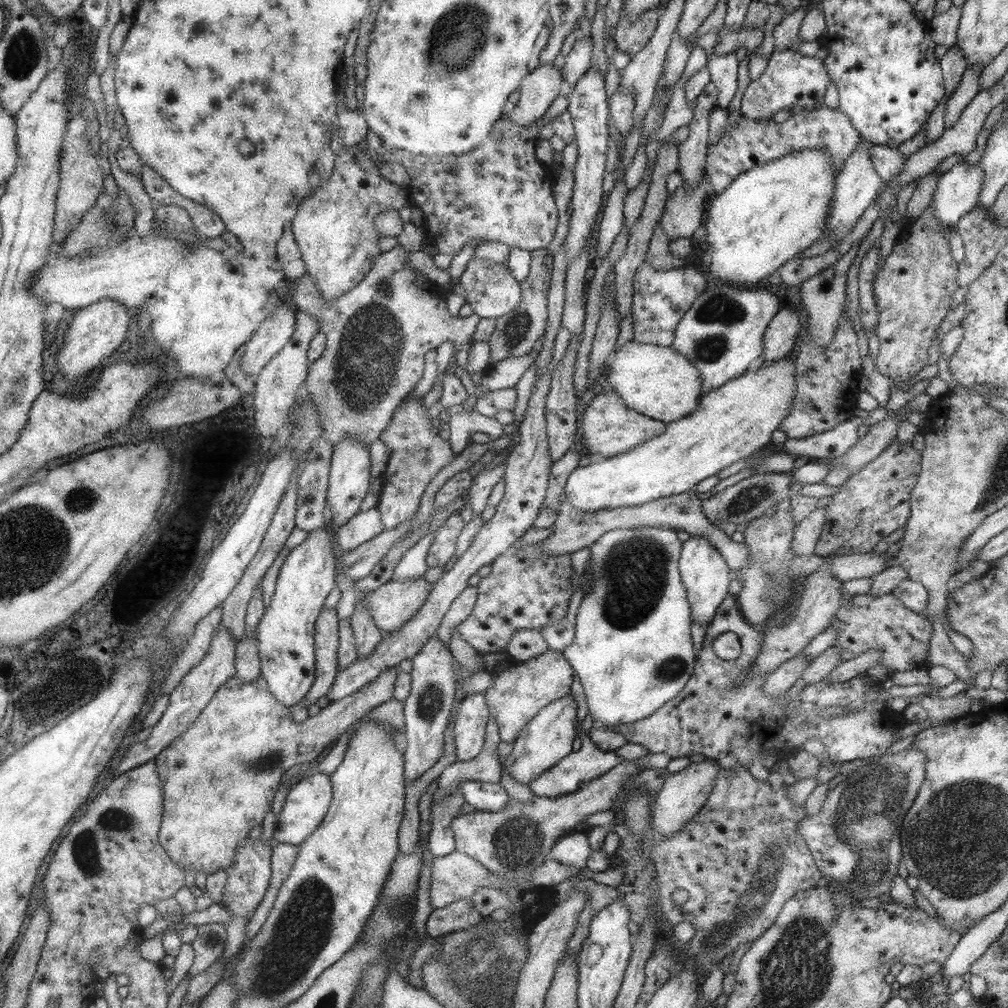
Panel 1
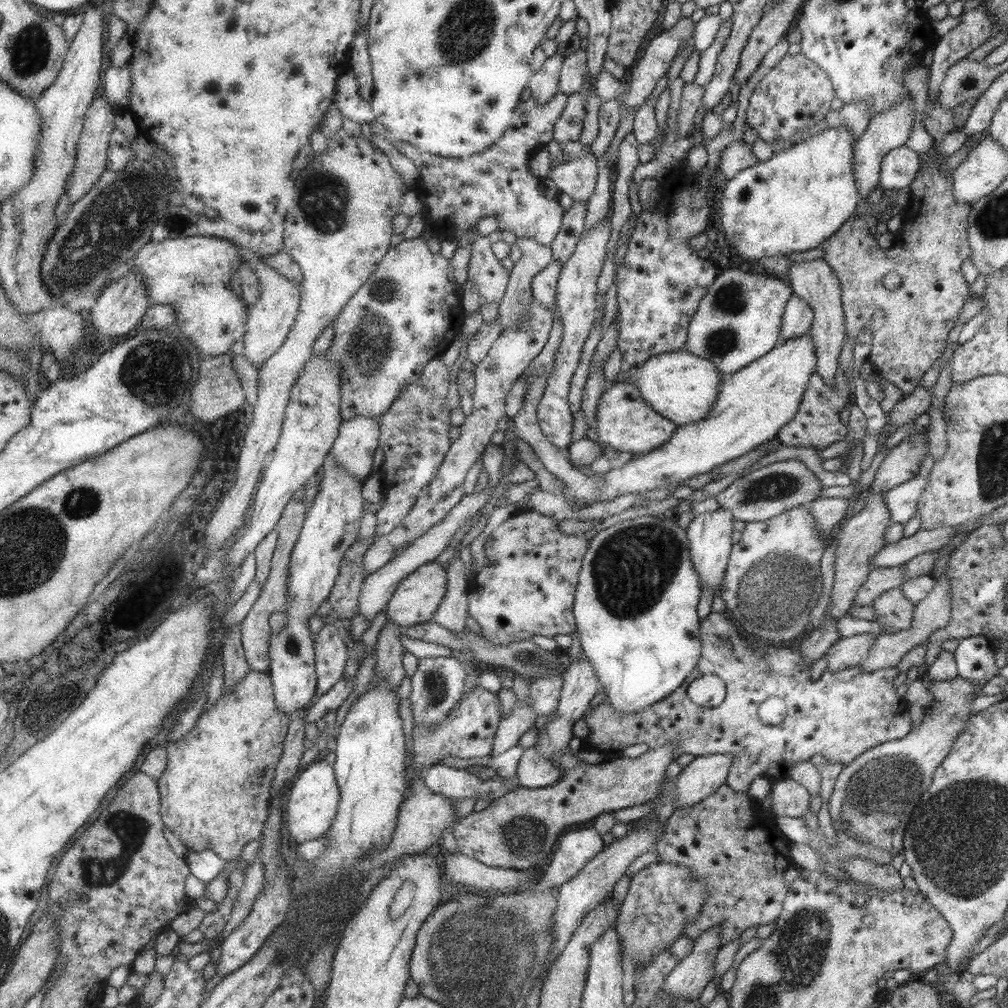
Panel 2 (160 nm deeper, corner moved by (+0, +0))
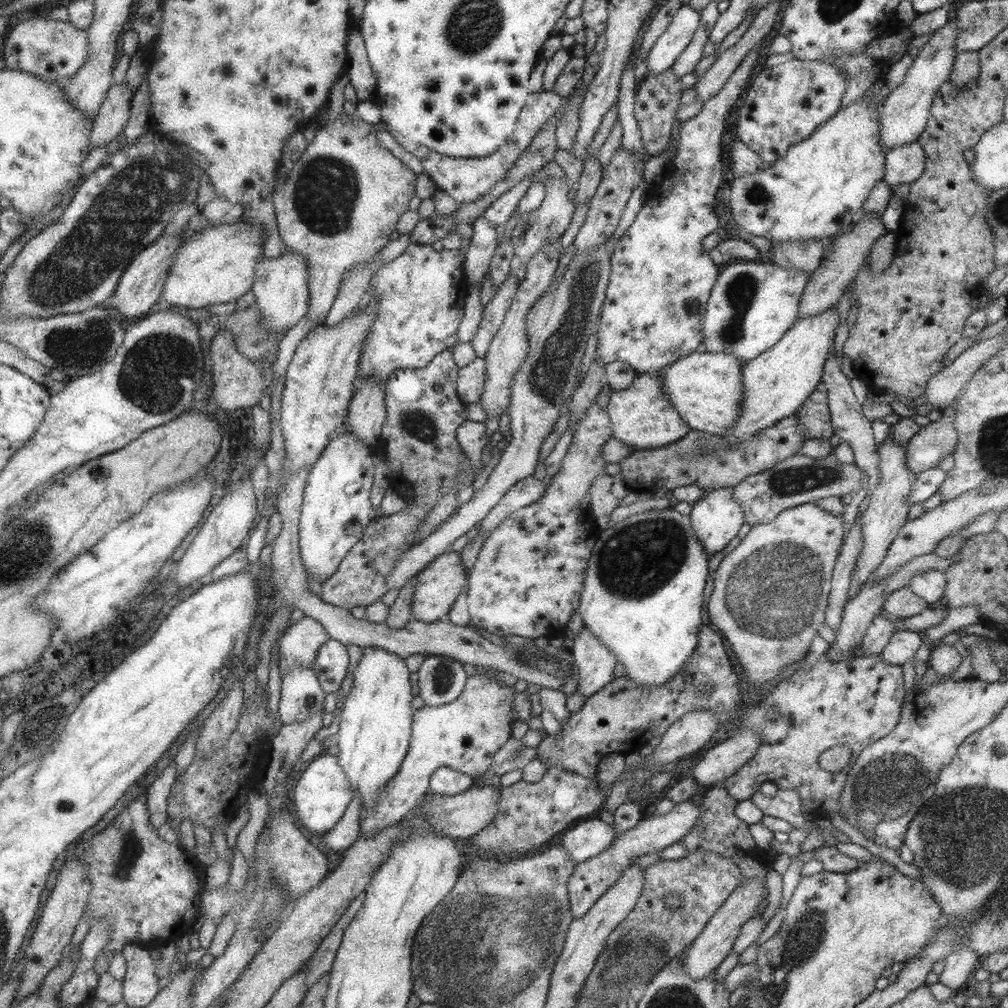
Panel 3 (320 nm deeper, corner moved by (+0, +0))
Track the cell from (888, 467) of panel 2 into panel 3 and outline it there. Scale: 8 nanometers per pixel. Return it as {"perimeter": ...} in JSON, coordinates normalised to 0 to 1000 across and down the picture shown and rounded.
{"perimeter":[[[939,402],[934,413],[924,418],[902,436],[899,444],[899,461],[908,470],[929,463],[930,458],[944,450],[950,433],[946,426],[946,405]]]}

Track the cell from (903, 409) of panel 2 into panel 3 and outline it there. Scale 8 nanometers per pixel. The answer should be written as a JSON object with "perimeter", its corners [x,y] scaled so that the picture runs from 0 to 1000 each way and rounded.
{"perimeter":[[[987,332],[971,338],[924,373],[916,389],[920,395],[919,400],[934,407],[944,401],[946,393],[949,393],[956,380],[969,366],[974,366],[981,354],[985,354],[991,348],[991,344],[996,342],[996,337],[998,335],[995,332]]]}

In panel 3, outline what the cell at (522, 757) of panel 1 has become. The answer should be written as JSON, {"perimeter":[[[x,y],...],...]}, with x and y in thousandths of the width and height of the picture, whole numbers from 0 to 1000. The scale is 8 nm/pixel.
{"perimeter":[[[580,622],[569,631],[564,644],[573,663],[572,686],[570,688],[585,692],[592,685],[598,684],[608,671],[611,653],[608,646],[589,632]]]}

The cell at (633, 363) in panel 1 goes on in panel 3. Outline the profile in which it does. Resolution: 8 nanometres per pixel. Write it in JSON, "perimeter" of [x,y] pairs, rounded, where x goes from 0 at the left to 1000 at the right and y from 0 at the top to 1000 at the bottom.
{"perimeter":[[[693,347],[686,350],[681,351],[680,353],[673,355],[670,359],[664,361],[661,365],[656,365],[652,371],[654,371],[655,376],[657,377],[658,386],[658,393],[664,397],[665,402],[668,402],[668,405],[672,408],[672,411],[680,418],[680,421],[688,427],[694,427],[696,430],[703,430],[706,432],[713,432],[717,431],[730,420],[730,417],[733,415],[734,412],[734,401],[736,398],[736,365],[739,359],[735,356],[727,355],[725,351],[717,351],[717,350],[704,350],[704,349],[695,349]]]}

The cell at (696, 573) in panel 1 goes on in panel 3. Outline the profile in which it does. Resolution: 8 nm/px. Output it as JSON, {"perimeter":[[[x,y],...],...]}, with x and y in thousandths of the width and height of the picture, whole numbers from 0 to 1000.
{"perimeter":[[[726,483],[697,487],[686,501],[683,513],[695,544],[704,553],[715,548],[730,532],[738,518],[738,508],[728,497]]]}

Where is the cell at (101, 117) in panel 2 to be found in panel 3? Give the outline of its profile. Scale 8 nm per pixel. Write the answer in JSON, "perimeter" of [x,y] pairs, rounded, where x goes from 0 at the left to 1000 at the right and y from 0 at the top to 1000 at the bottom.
{"perimeter":[[[110,83],[90,124],[88,141],[91,148],[107,143],[122,130],[128,117],[132,91],[128,85]]]}

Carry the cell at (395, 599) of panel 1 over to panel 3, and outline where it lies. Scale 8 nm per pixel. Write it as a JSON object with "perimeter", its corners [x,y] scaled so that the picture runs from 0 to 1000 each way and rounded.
{"perimeter":[[[447,546],[426,558],[426,561],[416,567],[414,578],[410,582],[408,599],[406,599],[408,613],[418,617],[433,617],[445,608],[453,590],[459,586],[459,582],[462,582],[461,566],[463,565],[465,564],[457,560],[455,549]]]}

